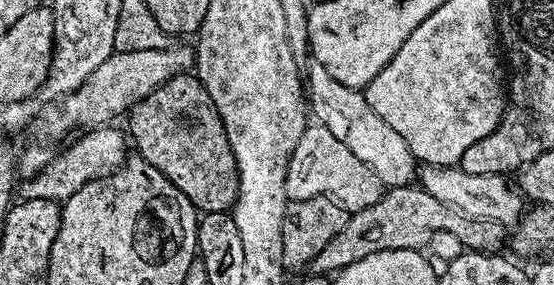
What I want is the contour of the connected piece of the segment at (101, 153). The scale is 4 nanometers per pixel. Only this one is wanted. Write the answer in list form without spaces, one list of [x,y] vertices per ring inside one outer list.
[[[91,128],[83,133],[63,154],[55,153],[50,162],[34,177],[25,179],[20,186],[23,199],[39,198],[63,203],[70,199],[84,184],[95,182],[98,178],[109,178],[124,165],[124,155],[128,150],[128,138],[125,133],[114,128]]]

